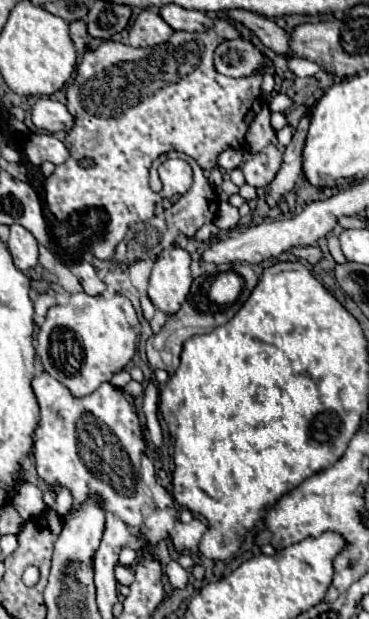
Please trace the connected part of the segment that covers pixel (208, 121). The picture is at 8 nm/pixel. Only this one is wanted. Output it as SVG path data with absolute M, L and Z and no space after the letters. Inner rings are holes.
M218 18L214 28L202 34L174 32L168 40L170 46L146 46L132 48L122 42L102 42L96 50L88 50L78 64L74 84L66 88L66 104L76 124L68 132L64 144L70 150L70 160L58 166L46 180L46 208L62 220L64 212L84 212L88 208L102 208L106 212L106 226L92 240L92 254L98 260L112 260L118 242L126 236L130 224L146 222L154 218L154 208L162 200L160 194L152 192L148 184L150 164L164 152L184 152L194 158L202 170L218 166L216 158L226 148L244 148L246 130L262 108L262 78L228 78L214 70L212 56L218 46L218 38L238 38L240 32L234 24ZM80 158L92 158L92 168L78 166Z

